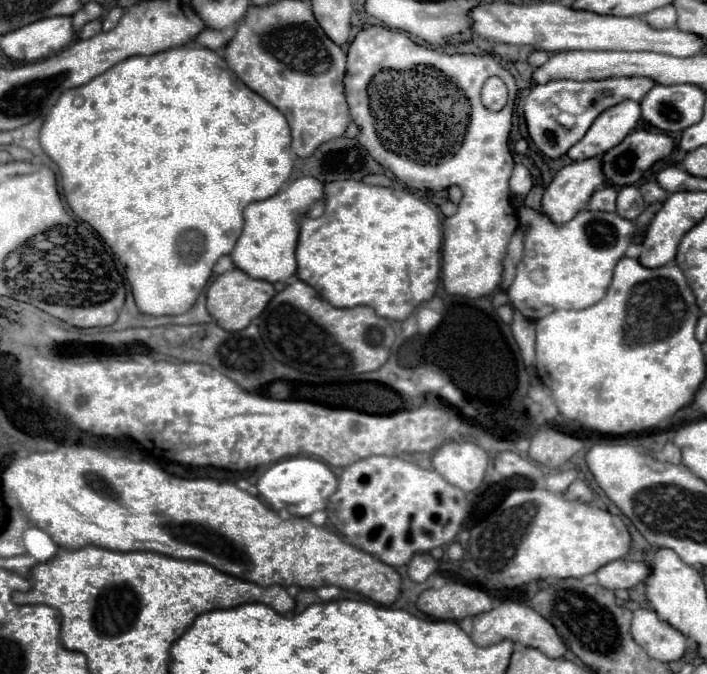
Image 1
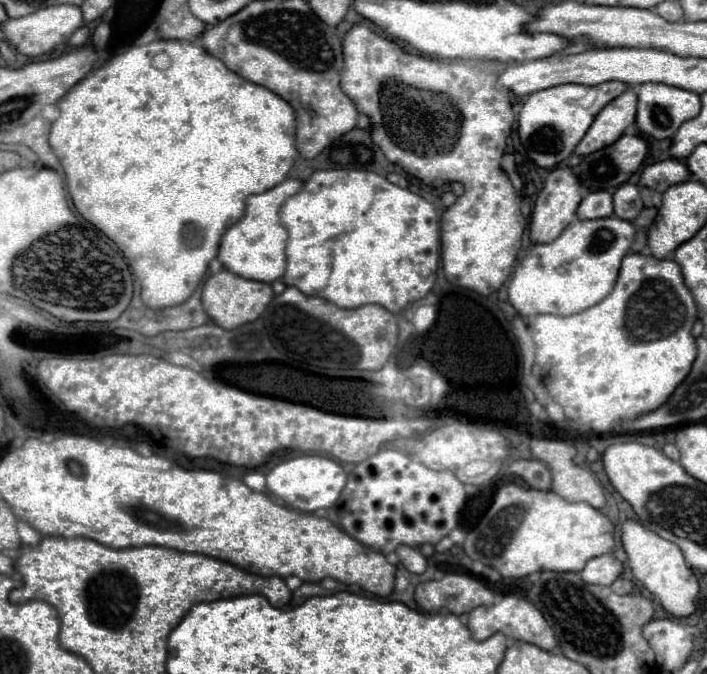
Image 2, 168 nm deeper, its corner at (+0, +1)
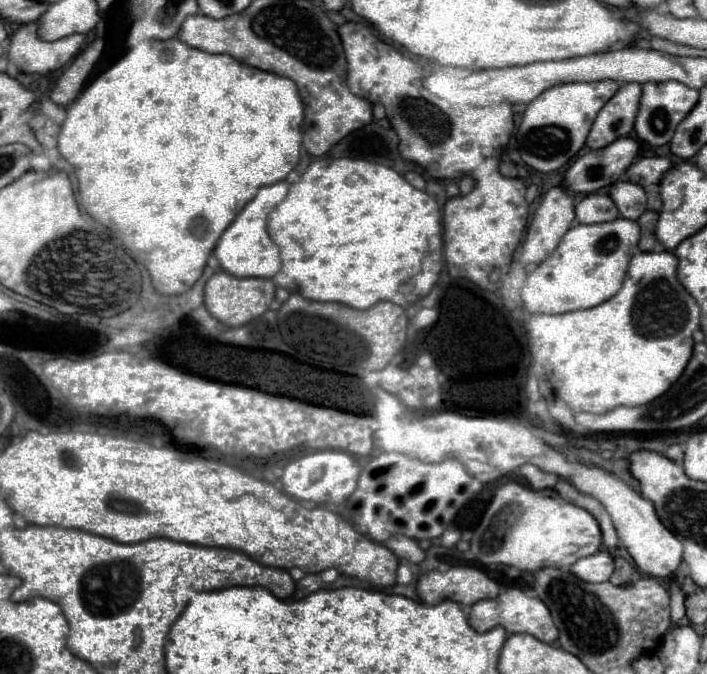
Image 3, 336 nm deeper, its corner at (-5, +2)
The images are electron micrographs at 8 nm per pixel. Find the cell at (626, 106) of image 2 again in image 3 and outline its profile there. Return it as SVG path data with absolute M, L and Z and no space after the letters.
M638 82L622 84L618 94L614 94L614 98L610 98L598 112L592 130L588 134L586 146L598 150L622 136L628 136L628 132L634 128L640 94L642 86Z

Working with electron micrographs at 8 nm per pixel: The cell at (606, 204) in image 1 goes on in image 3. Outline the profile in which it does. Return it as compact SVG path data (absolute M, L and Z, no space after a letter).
M588 194L576 204L576 220L582 224L610 222L614 218L618 218L618 210L606 194Z

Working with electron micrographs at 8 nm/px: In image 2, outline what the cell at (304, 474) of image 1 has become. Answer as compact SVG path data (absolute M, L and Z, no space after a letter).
M299 455L295 459L279 463L267 473L267 491L279 497L283 503L291 505L293 509L305 513L333 507L345 483L347 483L345 469L337 461L323 455Z

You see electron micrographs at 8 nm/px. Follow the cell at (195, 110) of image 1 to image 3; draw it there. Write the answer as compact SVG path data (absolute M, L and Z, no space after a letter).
M178 38L148 40L128 50L114 66L110 66L88 88L84 88L82 94L68 106L66 120L58 134L58 150L66 158L66 162L74 166L82 208L96 222L104 224L124 244L124 248L130 250L132 256L146 266L152 284L160 294L174 296L188 292L192 284L202 276L206 260L212 254L222 230L230 226L230 222L238 216L242 206L250 202L250 198L254 198L258 188L284 180L290 174L290 170L296 168L302 146L302 120L304 120L302 98L298 94L296 84L290 78L282 78L274 72L246 66L244 62L232 58L230 54L208 54L190 48Z

